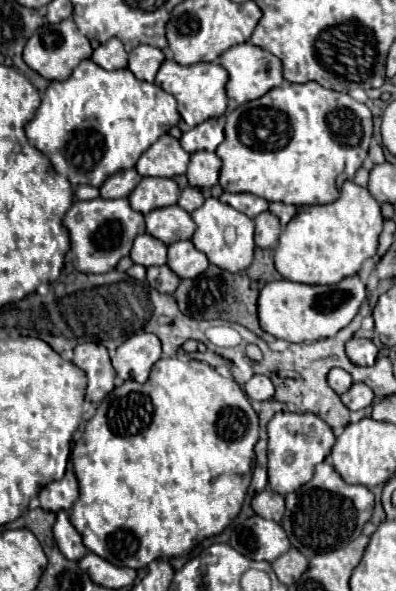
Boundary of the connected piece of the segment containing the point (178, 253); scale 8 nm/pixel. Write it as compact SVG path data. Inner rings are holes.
M176 241L168 247L168 267L180 277L196 277L210 265L208 257L198 251L192 241Z

